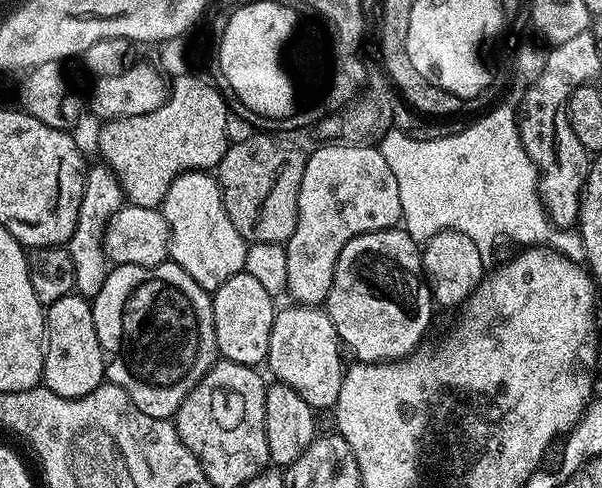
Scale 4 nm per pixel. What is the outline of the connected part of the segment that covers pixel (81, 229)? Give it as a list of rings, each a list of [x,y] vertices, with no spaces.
[[[107,166],[89,167],[84,173],[84,189],[82,190],[82,206],[78,214],[76,229],[66,245],[70,258],[74,258],[75,291],[85,298],[91,298],[102,290],[102,282],[106,282],[110,271],[110,262],[104,254],[102,238],[104,228],[110,217],[126,204],[124,190],[120,179]]]

